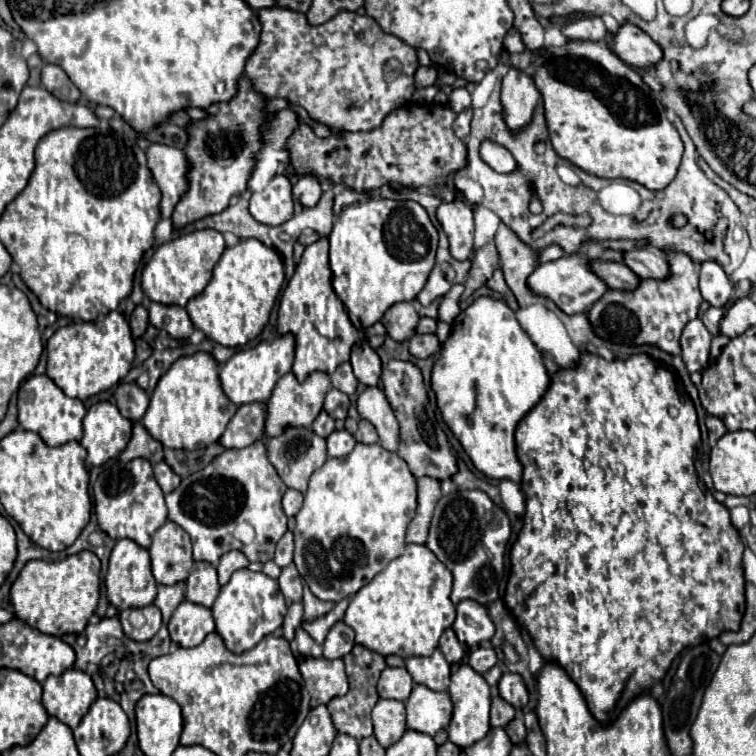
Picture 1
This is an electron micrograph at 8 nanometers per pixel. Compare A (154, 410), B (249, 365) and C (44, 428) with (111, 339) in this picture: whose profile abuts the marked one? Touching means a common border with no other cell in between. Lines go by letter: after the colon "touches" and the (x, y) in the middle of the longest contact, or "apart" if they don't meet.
A: apart
B: apart
C: touches (61, 389)

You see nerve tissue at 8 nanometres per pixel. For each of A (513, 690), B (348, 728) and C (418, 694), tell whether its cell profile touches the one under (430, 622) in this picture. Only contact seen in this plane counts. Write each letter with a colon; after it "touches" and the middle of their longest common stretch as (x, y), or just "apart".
A: apart
B: touches (370, 649)
C: apart

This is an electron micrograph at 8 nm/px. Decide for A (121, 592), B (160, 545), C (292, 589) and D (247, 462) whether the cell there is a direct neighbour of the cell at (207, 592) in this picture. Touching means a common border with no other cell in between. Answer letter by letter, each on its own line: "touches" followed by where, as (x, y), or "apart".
A: apart
B: touches (190, 570)
C: apart
D: touches (207, 562)

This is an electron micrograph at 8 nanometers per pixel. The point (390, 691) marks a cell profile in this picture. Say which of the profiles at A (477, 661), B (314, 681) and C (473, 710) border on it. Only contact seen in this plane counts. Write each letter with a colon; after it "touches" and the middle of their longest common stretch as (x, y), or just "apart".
A: apart
B: apart
C: apart

